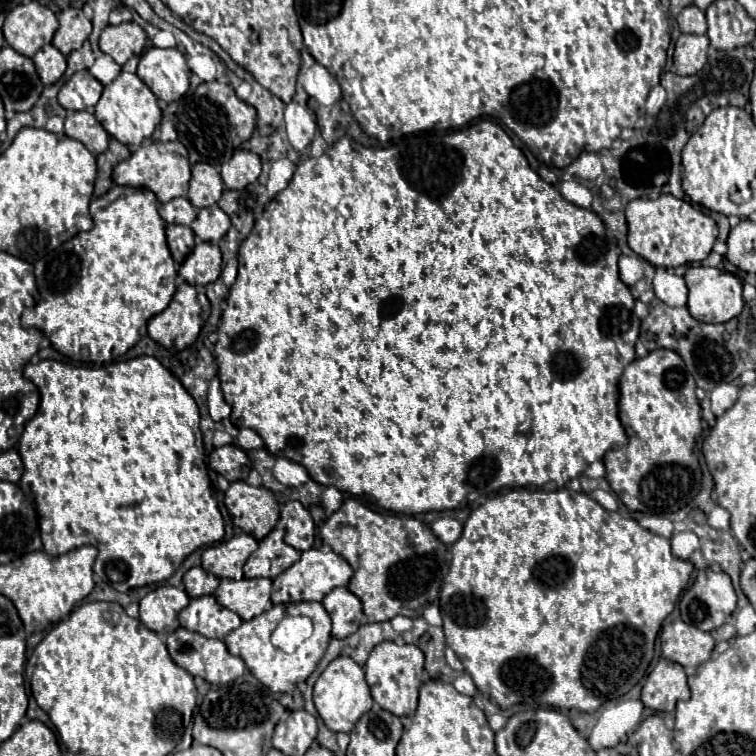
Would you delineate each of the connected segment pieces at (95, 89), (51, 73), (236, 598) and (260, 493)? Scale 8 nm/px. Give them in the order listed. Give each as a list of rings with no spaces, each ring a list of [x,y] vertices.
[[[77,71],[59,91],[59,103],[65,109],[73,111],[85,111],[89,107],[95,107],[103,91],[103,85],[89,73],[89,71]]]
[[[53,45],[41,47],[41,51],[37,51],[37,55],[33,57],[33,63],[35,63],[37,75],[41,77],[43,85],[51,85],[51,83],[59,81],[67,67],[65,55],[59,49],[55,49]]]
[[[221,579],[217,591],[217,601],[237,613],[243,621],[261,615],[273,607],[271,603],[271,579]]]
[[[233,481],[225,491],[225,507],[235,527],[261,541],[279,521],[279,503],[265,487],[251,487],[245,481]]]

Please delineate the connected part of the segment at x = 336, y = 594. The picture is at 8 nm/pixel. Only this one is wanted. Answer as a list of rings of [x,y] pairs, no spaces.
[[[337,587],[337,591],[331,591],[321,603],[333,621],[333,637],[345,639],[359,629],[363,619],[363,605],[359,597],[353,595],[347,587]]]

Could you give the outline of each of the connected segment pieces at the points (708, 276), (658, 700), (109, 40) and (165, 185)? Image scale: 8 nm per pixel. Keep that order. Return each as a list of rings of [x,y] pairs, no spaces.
[[[705,265],[689,267],[685,273],[685,283],[689,287],[687,309],[691,317],[695,317],[701,323],[727,323],[733,317],[737,317],[745,305],[743,295],[741,295],[741,279],[737,279],[735,275],[723,269],[705,267]]]
[[[659,659],[655,669],[647,675],[647,681],[643,683],[641,701],[653,711],[671,713],[675,711],[675,703],[679,699],[687,701],[689,695],[691,693],[683,667],[669,659]]]
[[[133,21],[121,25],[107,25],[99,39],[101,51],[113,57],[119,65],[129,61],[131,57],[139,57],[145,45],[147,45],[145,31]]]
[[[151,141],[147,145],[141,145],[129,159],[121,161],[113,169],[113,181],[117,185],[129,185],[129,187],[145,187],[155,193],[157,201],[167,203],[175,197],[185,197],[189,189],[191,179],[191,165],[187,159],[187,149],[183,143],[163,143],[163,141]]]

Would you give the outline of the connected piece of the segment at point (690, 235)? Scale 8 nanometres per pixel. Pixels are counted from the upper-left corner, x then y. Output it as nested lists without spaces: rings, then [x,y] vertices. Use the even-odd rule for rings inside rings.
[[[661,195],[659,199],[633,199],[629,201],[625,215],[629,223],[629,247],[653,267],[679,267],[685,263],[699,263],[707,259],[717,241],[715,221],[703,211],[691,207],[687,201],[673,195]]]

